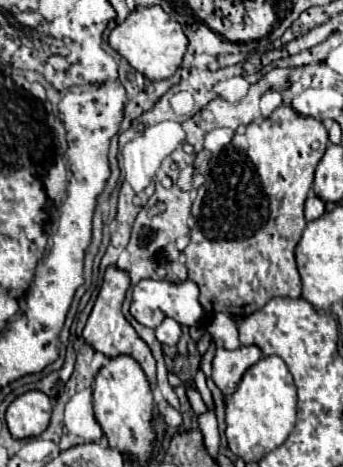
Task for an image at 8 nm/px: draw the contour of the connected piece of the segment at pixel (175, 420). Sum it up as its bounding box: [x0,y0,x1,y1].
[156,400,182,426]

